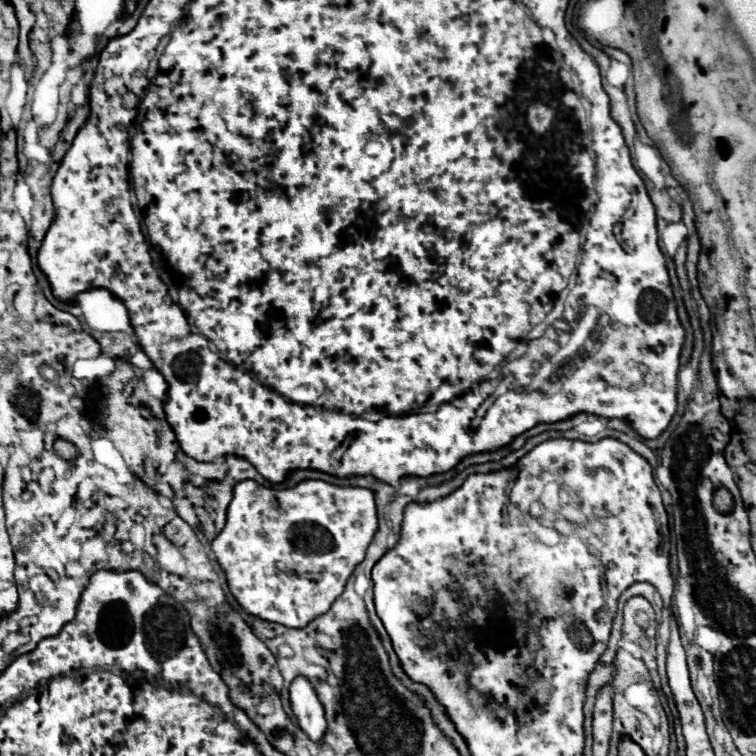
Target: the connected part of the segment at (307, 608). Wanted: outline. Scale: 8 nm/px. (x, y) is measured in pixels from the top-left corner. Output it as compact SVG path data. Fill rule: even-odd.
M244 480L244 482L240 482L240 484L234 486L234 498L232 498L232 502L230 502L230 506L228 506L226 526L224 526L224 530L214 538L212 550L214 550L214 554L216 554L216 560L220 562L220 566L222 566L224 572L226 572L230 592L236 596L236 600L242 604L242 608L244 608L246 612L250 612L252 616L258 616L258 618L262 618L262 620L268 620L268 622L284 624L284 626L288 626L288 628L304 628L304 626L308 626L314 618L326 614L326 612L330 610L330 606L334 604L334 600L344 592L346 582L348 582L348 578L352 576L354 568L364 560L366 550L368 550L368 544L372 542L372 538L374 538L374 534L376 534L376 528L378 528L376 502L374 502L374 492L368 490L368 488L352 488L352 486L340 488L340 486L334 486L334 484L320 482L320 480L306 480L306 482L300 482L300 484L294 486L294 488L274 490L274 488L268 488L268 486L262 486L262 484L254 482L254 480Z

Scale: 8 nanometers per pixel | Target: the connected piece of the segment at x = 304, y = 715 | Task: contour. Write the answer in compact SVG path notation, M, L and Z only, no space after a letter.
M298 676L290 684L290 702L292 702L294 716L300 724L300 728L306 732L306 736L314 742L324 740L324 732L328 728L326 716L324 716L324 706L318 700L312 684L306 678Z

